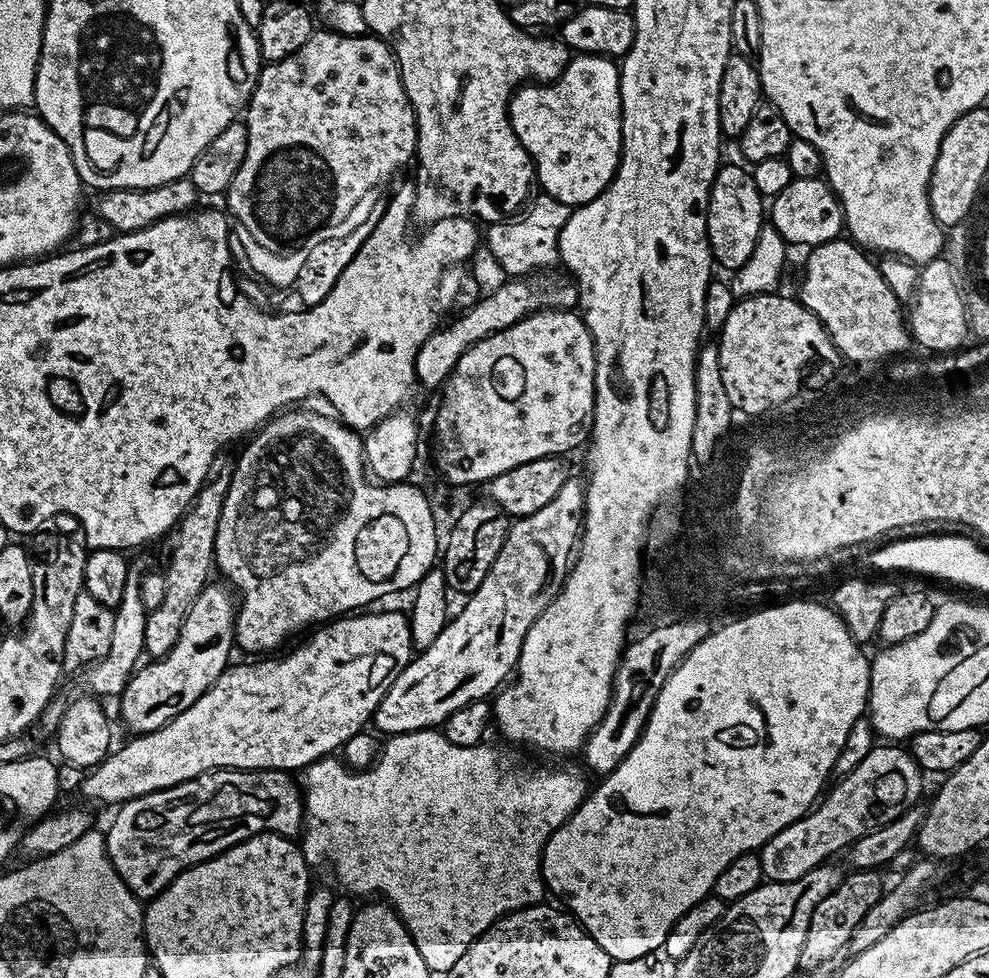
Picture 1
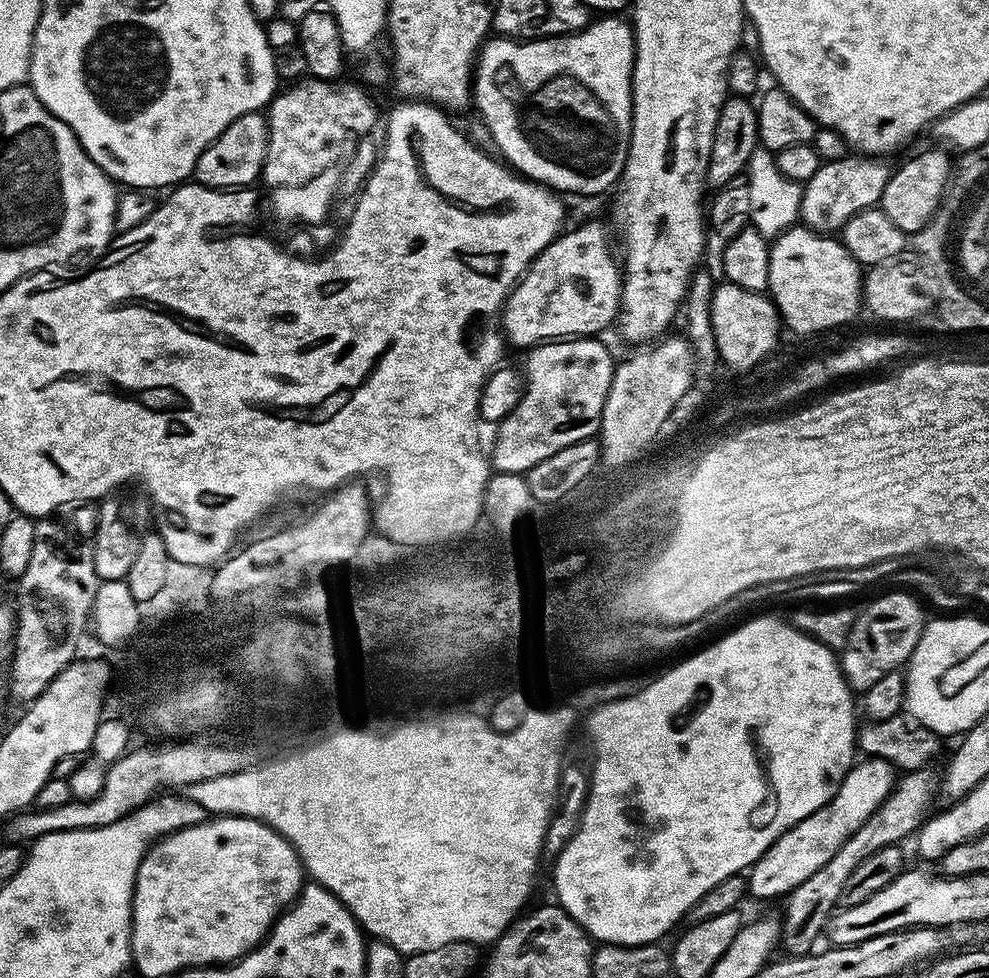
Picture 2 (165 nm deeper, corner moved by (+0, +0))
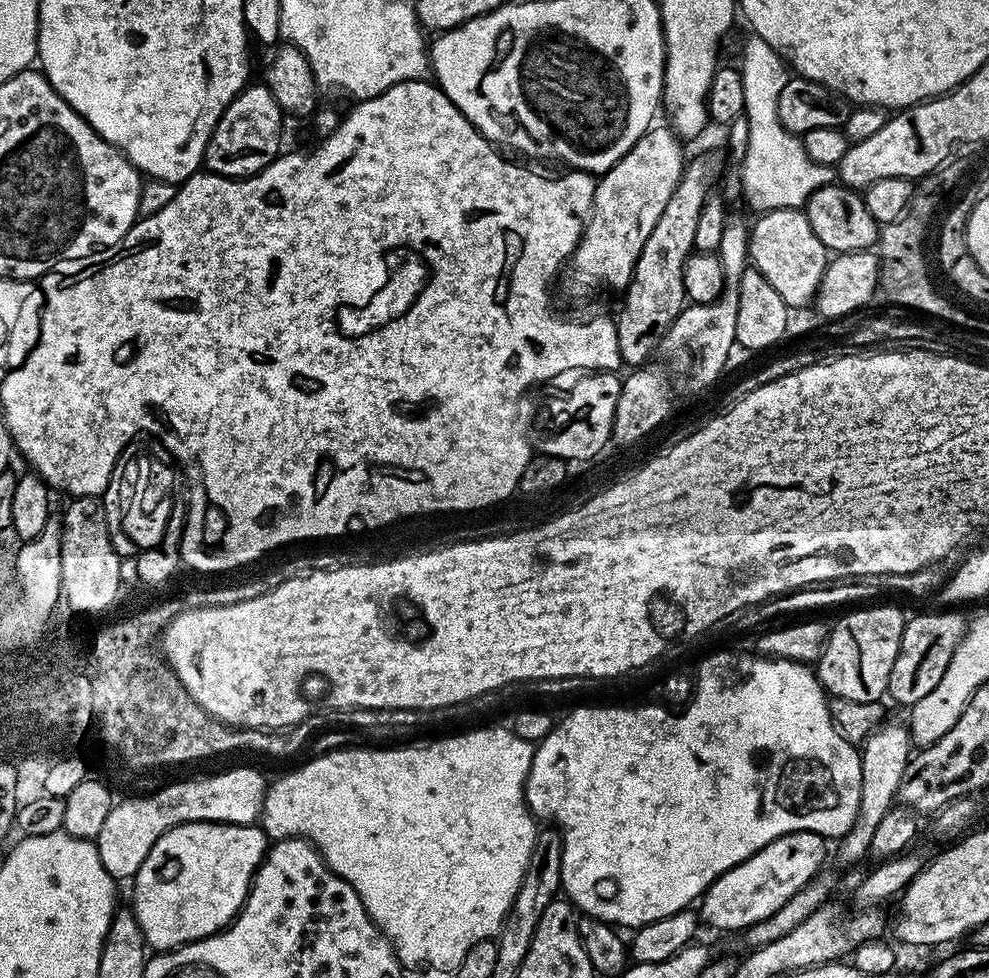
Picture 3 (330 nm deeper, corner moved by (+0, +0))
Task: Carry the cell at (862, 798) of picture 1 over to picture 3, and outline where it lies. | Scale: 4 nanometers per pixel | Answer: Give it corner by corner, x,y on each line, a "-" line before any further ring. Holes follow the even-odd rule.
791,832
779,836
708,887
698,908
703,923
732,932
735,928
743,930
770,918
770,914
782,910
798,890
817,879
819,872
816,871
824,864
824,844
825,837
813,832

